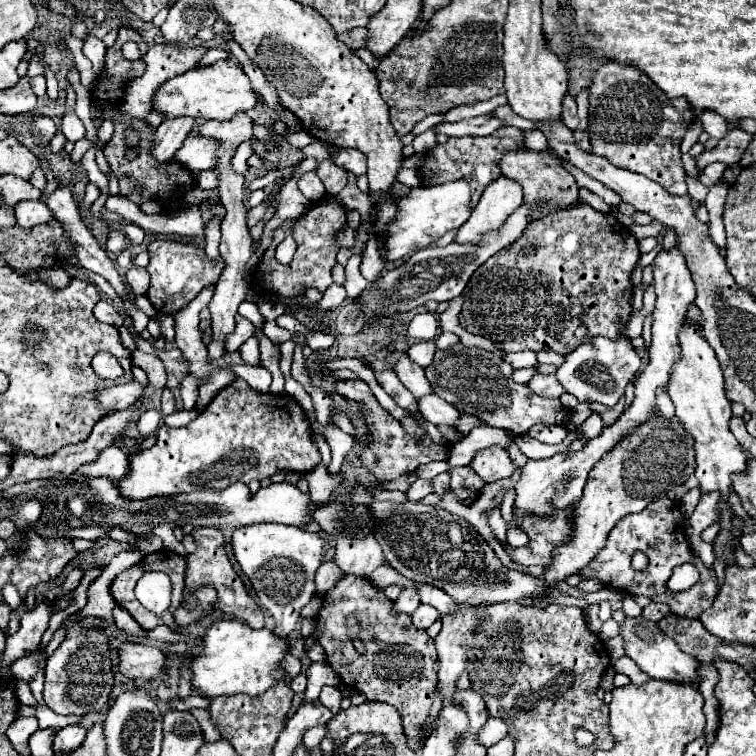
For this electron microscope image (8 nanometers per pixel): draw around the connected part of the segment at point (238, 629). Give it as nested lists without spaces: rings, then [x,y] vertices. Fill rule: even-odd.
[[[238,619],[230,621],[216,621],[204,633],[206,649],[202,655],[192,659],[192,689],[206,697],[220,697],[220,695],[260,695],[266,689],[274,687],[286,679],[286,671],[282,667],[282,659],[288,653],[288,637],[278,637],[274,631],[252,629]]]

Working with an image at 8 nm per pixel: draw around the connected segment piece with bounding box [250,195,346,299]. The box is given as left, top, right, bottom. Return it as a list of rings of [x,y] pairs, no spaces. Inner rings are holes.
[[[324,195],[324,199],[310,203],[308,211],[302,213],[294,225],[292,225],[292,237],[298,243],[296,255],[290,265],[280,265],[274,259],[276,245],[286,237],[284,229],[276,229],[272,237],[272,245],[262,251],[258,265],[252,273],[252,289],[260,297],[272,297],[272,299],[286,299],[286,297],[298,297],[304,295],[306,289],[314,287],[320,293],[324,293],[332,285],[332,265],[336,263],[336,253],[340,249],[338,243],[338,231],[346,225],[346,209],[334,195]]]

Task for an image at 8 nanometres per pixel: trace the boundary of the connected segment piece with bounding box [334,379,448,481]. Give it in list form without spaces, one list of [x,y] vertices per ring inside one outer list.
[[[338,379],[334,381],[334,387],[340,395],[352,399],[352,401],[360,401],[364,403],[364,413],[366,413],[366,423],[370,429],[370,441],[368,447],[364,451],[360,451],[360,461],[362,465],[376,475],[382,481],[390,481],[396,479],[404,473],[412,473],[420,463],[428,463],[428,461],[446,461],[448,459],[448,447],[446,445],[436,445],[430,441],[430,437],[426,437],[424,441],[416,441],[412,435],[406,435],[400,427],[400,423],[396,419],[392,419],[376,401],[376,397],[370,393],[368,383],[362,379]]]

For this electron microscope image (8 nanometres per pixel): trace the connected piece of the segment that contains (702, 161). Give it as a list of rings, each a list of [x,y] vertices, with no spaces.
[[[732,129],[724,139],[718,141],[718,145],[712,151],[704,151],[700,157],[696,157],[696,163],[700,169],[704,169],[708,163],[722,161],[726,165],[736,165],[742,157],[742,151],[746,151],[746,143],[750,143],[754,135],[744,129]]]

